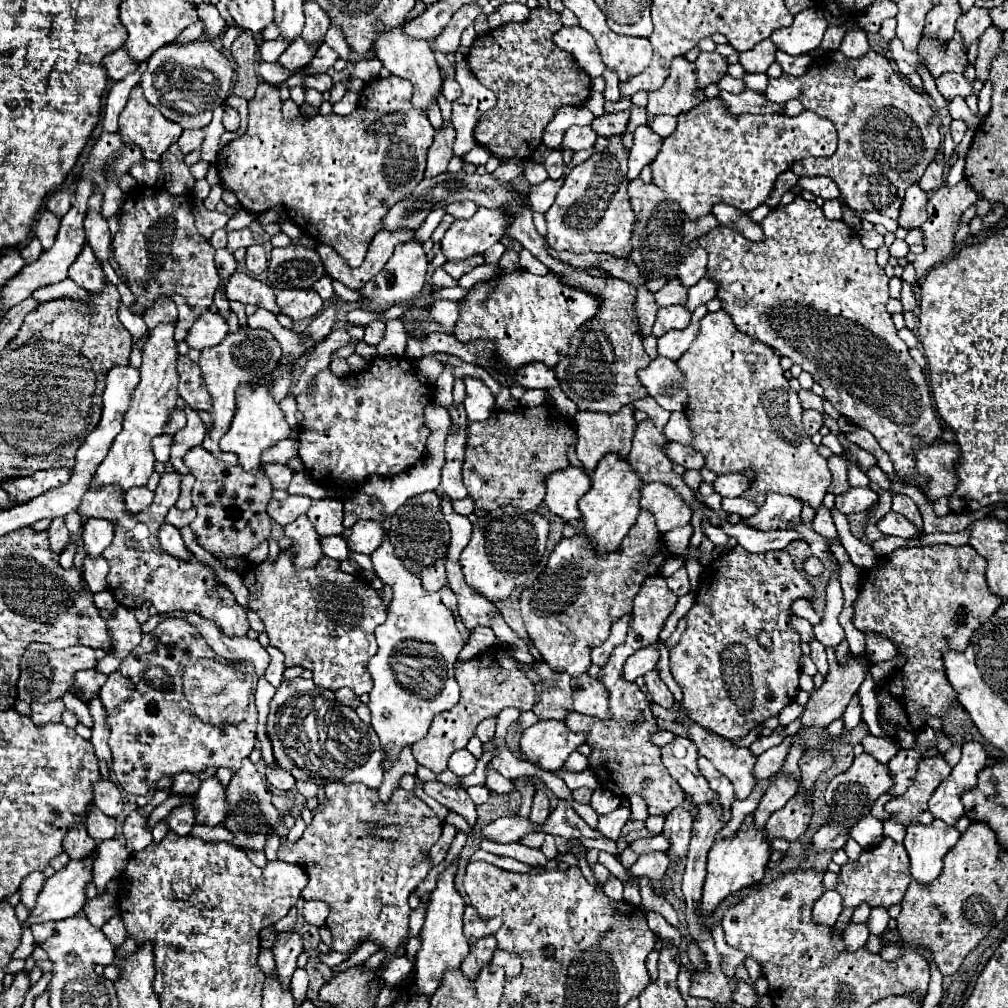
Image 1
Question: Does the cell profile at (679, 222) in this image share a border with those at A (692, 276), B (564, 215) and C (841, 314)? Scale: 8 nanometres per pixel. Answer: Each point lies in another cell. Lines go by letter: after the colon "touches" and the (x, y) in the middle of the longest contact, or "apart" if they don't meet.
A: touches (682, 260)
B: touches (633, 222)
C: touches (707, 232)

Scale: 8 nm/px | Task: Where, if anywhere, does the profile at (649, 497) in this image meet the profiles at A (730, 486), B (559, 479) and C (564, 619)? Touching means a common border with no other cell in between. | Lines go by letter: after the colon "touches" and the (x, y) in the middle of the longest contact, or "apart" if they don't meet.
A: apart
B: apart
C: touches (654, 519)

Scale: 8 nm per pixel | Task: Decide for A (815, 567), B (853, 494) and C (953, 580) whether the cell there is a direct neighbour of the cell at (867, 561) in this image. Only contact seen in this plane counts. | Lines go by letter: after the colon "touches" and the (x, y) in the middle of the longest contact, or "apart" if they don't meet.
A: apart
B: touches (841, 512)
C: touches (873, 568)

